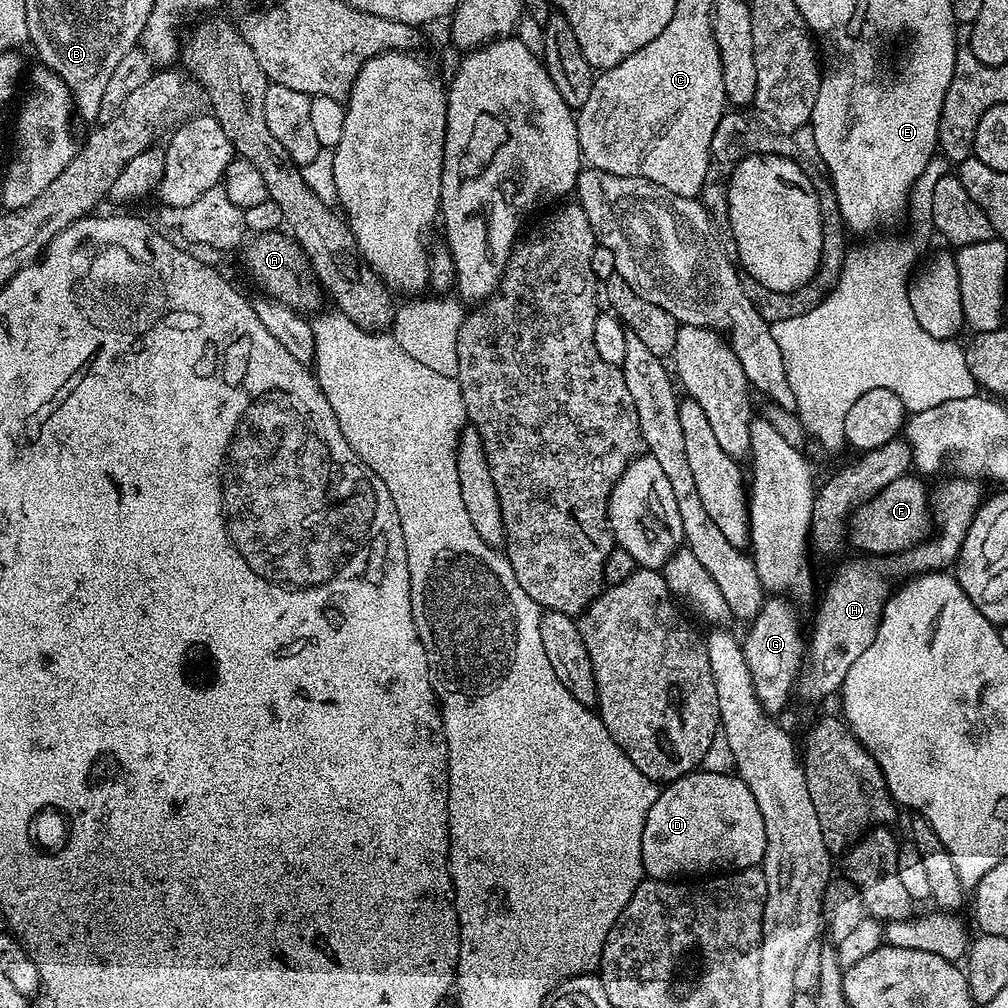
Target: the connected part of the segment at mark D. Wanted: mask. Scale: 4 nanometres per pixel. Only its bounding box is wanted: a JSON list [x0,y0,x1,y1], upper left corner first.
[642,772,766,880]

